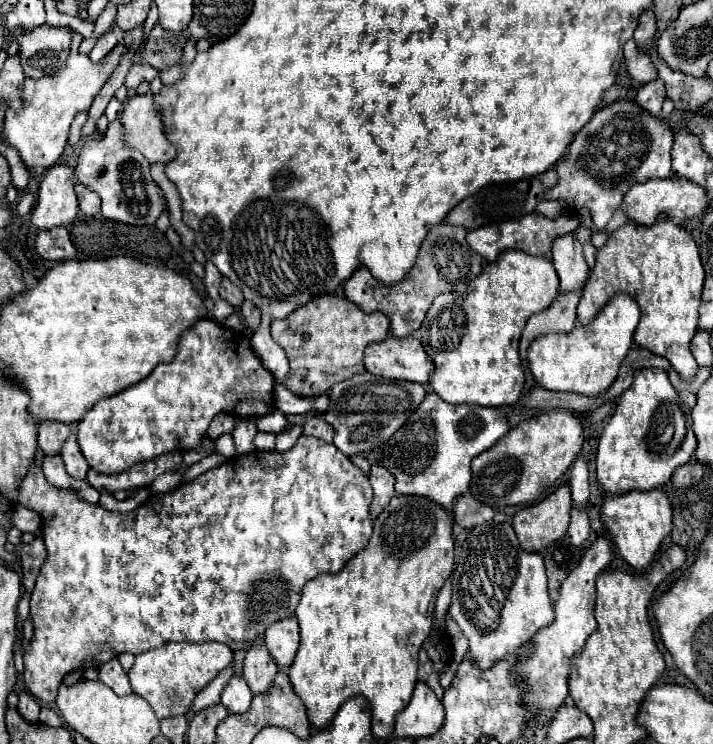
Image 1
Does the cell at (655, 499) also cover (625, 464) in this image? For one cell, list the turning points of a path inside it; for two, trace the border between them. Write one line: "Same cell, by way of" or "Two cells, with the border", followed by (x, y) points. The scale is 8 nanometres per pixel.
Two cells, with the border (603, 494), (607, 493), (615, 497), (632, 492), (633, 490), (645, 491), (658, 487), (662, 488)

